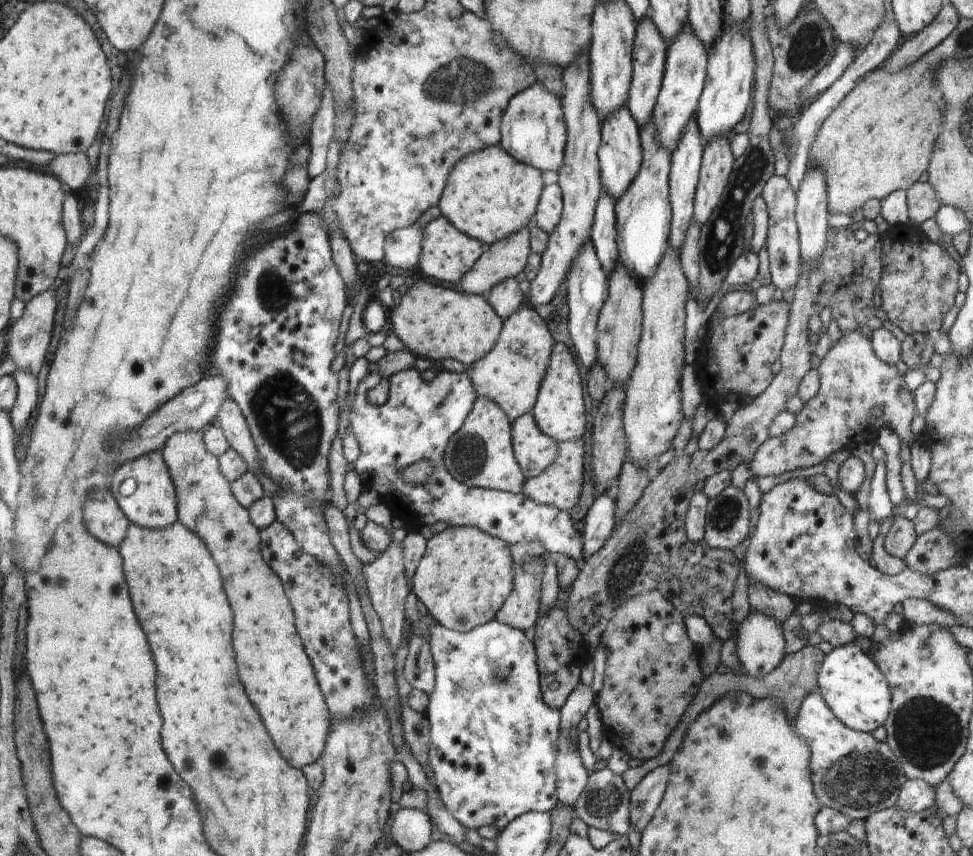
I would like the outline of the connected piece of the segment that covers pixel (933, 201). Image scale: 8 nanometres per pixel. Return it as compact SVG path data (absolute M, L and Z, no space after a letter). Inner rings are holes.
M915 182L905 190L909 220L922 224L932 218L942 206L932 185L927 182Z

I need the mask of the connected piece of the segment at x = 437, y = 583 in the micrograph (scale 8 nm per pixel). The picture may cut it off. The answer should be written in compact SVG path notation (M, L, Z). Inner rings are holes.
M452 526L427 540L424 556L412 574L410 587L419 598L422 608L430 616L453 631L461 633L475 629L495 618L510 592L512 592L512 556L507 542L473 526Z

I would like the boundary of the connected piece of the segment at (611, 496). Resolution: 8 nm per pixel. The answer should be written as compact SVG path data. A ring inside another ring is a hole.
M616 482L605 491L600 491L588 509L582 534L585 558L600 550L604 541L612 534L615 527L615 489Z

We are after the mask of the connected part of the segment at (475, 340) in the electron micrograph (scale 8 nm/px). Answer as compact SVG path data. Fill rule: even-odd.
M420 279L414 280L408 291L401 296L398 306L392 308L390 320L392 322L389 330L396 334L405 344L405 348L412 351L417 358L436 360L436 362L452 358L452 360L462 362L466 367L486 357L495 348L504 321L486 298L470 296L464 291L456 292L452 288L442 288L428 280Z

